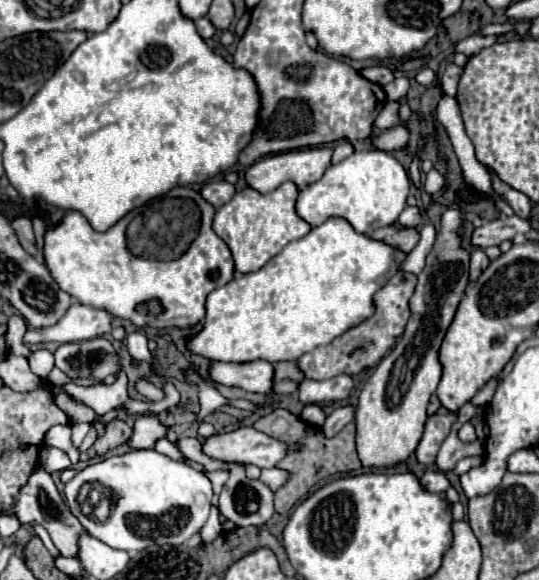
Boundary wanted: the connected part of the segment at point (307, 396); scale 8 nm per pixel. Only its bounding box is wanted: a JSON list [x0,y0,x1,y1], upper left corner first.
[298,374,352,404]

